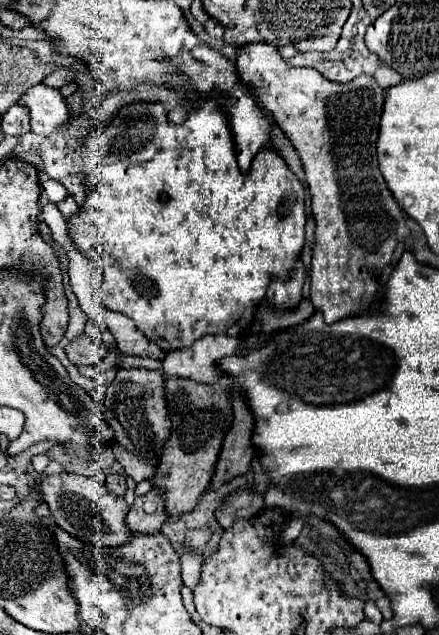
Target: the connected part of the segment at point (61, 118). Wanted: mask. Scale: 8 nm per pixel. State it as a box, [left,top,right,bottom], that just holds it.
[16,84,72,136]

